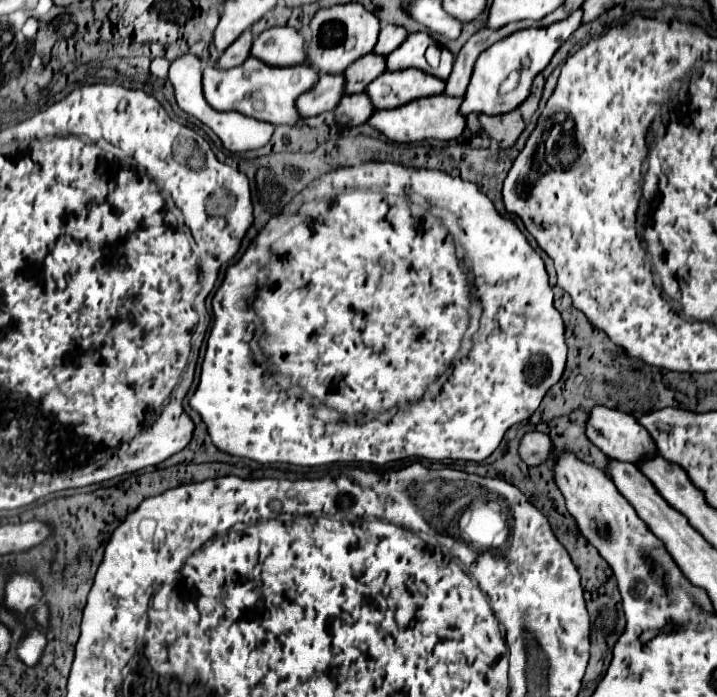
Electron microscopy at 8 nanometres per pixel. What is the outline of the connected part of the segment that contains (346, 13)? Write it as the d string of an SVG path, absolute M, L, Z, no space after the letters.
M361 3L335 5L329 9L319 9L313 21L309 23L307 49L309 65L325 73L343 73L353 61L373 51L379 37L379 19L367 11Z

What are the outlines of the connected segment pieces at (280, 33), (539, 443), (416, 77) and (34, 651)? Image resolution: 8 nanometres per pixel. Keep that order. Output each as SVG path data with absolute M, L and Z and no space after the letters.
M273 27L253 41L251 55L273 67L293 67L307 63L305 37L293 27Z
M539 431L527 433L519 447L519 455L529 467L539 467L541 463L545 463L547 457L551 455L551 451L553 451L551 437L545 433L539 433Z
M403 69L403 71L385 71L369 89L377 109L401 107L413 99L439 95L445 91L445 83L421 69Z
M29 631L27 639L23 639L23 641L19 643L19 647L17 647L19 659L21 659L27 667L33 667L35 663L39 663L41 651L43 651L45 643L47 643L47 639L45 639L45 635L43 635L41 631Z

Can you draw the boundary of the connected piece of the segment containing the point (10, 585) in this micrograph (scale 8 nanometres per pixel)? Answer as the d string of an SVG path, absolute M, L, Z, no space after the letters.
M11 575L5 585L5 605L19 615L35 607L41 595L41 585L31 575Z

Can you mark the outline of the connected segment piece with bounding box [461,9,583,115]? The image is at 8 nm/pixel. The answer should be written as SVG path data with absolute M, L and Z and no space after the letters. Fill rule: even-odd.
M577 9L577 11L573 11L563 21L557 21L557 23L547 25L547 27L519 29L519 31L511 33L509 37L505 37L505 39L497 41L495 45L491 45L477 59L477 65L475 65L469 89L465 91L465 101L461 105L461 113L465 113L465 115L469 115L469 113L501 115L501 113L509 113L517 105L521 105L521 101L525 101L525 97L529 95L529 89L531 89L531 83L533 83L535 75L541 73L549 65L549 61L555 55L555 51L569 39L569 35L573 31L577 31L581 27L581 19L583 19L583 9ZM519 69L521 69L521 81L519 81L519 85L511 93L501 95L499 93L501 83L507 79L509 73L519 71Z

